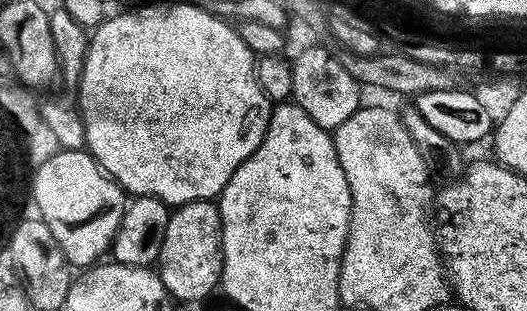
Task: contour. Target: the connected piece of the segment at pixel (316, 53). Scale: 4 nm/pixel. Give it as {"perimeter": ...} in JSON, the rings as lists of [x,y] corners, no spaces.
{"perimeter":[[[317,44],[302,52],[301,55],[293,57],[290,63],[293,76],[291,101],[300,106],[302,112],[306,112],[310,120],[314,120],[314,124],[334,132],[339,126],[346,124],[346,120],[350,120],[354,112],[362,109],[360,83],[354,80],[354,76],[350,76],[350,72],[346,72],[339,57],[335,58],[330,51],[323,50],[323,45]]]}

